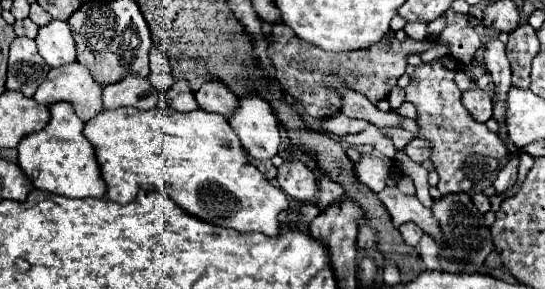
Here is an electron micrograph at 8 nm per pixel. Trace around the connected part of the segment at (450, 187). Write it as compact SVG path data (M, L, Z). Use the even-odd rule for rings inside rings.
M440 61L434 63L422 63L420 67L414 69L410 85L404 89L406 91L406 101L414 103L418 109L418 137L432 143L432 157L430 161L434 163L436 173L440 175L438 181L438 191L442 195L446 193L460 193L460 191L470 191L472 189L472 179L466 177L464 163L466 157L470 155L482 155L482 157L494 157L500 163L506 163L512 153L506 145L504 139L500 139L498 133L490 131L486 123L478 123L472 119L472 115L464 109L460 103L460 89L444 89L440 93L438 89L438 79L444 77L454 77L452 71L448 71Z

